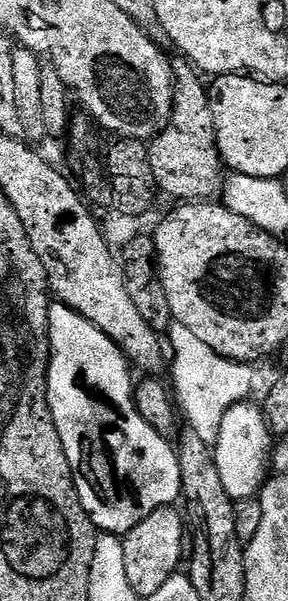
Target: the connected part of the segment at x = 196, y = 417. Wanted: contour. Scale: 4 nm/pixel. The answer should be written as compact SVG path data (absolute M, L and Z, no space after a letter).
M173 323L166 333L166 340L172 343L170 364L172 360L171 387L179 411L188 419L191 435L196 436L209 446L215 445L218 430L222 428L222 418L230 406L247 401L252 392L252 372L247 363L238 360L218 362L217 357L208 351L200 338L190 334L186 326Z

